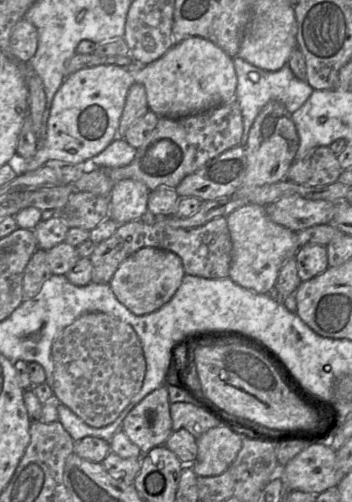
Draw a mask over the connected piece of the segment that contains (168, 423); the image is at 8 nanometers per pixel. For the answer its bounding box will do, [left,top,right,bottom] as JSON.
[121,385,173,454]

